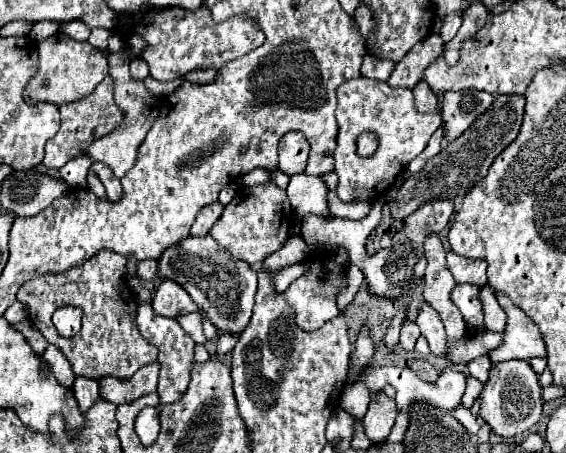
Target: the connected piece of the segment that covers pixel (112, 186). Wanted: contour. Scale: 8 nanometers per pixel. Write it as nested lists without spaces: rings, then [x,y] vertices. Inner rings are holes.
[[[93,163],[93,167],[91,167],[91,169],[99,175],[101,183],[105,185],[107,197],[109,197],[111,201],[117,201],[117,199],[121,197],[121,181],[113,175],[113,171],[111,171],[105,163]]]

